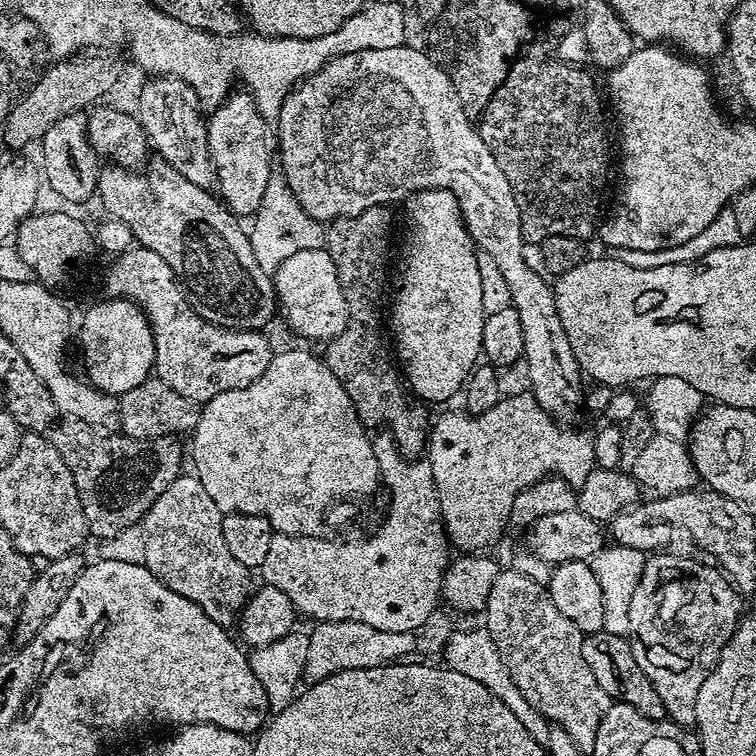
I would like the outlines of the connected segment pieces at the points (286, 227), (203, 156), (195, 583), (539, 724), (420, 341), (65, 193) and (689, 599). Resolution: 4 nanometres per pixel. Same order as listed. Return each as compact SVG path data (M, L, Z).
M273 178L266 186L266 194L262 194L262 202L252 222L252 228L250 227L252 249L258 262L266 270L275 270L282 262L286 262L286 258L298 254L300 250L323 248L326 244L325 225L314 219L301 206L288 181L283 178Z
M157 76L149 79L149 81L149 84L140 92L138 119L148 133L151 145L155 151L157 148L164 155L162 157L163 163L169 164L174 170L178 170L178 174L182 174L182 178L190 178L190 182L208 188L214 180L214 169L210 146L208 145L208 120L206 116L200 113L200 107L202 107L200 96L194 90L194 86L190 86L185 80L177 76Z
M182 474L150 506L144 515L142 527L146 538L144 567L161 580L170 590L190 598L214 622L225 626L237 623L250 597L252 580L250 570L230 554L226 538L222 538L225 513L206 494L206 486L195 474Z
M480 626L476 630L458 630L451 634L444 650L447 667L458 670L459 673L466 674L467 677L474 678L475 681L482 683L515 715L518 722L534 735L534 740L539 744L547 745L549 742L549 730L551 725L544 716L538 714L531 706L530 702L522 695L522 690L518 689L517 683L510 675L510 670L506 667L506 662L502 661L502 656L498 653L498 646L490 636L485 627Z
M427 188L424 192L407 197L407 204L408 245L404 248L404 269L400 272L400 285L392 300L390 336L407 387L424 402L448 400L456 391L459 393L465 387L482 356L486 313L482 306L481 257L453 192L445 188Z
M78 111L68 114L48 130L40 141L44 178L51 188L70 202L84 202L97 193L102 171L99 155L89 140L89 117Z
M668 550L649 555L644 561L642 578L638 578L634 598L630 598L626 633L638 666L642 666L646 678L654 682L658 698L662 698L665 717L684 730L695 725L698 690L702 690L702 682L706 682L709 674L716 669L722 650L740 625L742 615L741 593L719 568L700 560L691 560L688 554L673 554Z

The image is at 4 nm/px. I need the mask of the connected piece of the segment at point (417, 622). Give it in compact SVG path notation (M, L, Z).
M377 435L374 443L386 489L386 517L378 534L367 542L335 548L275 533L270 538L262 580L288 595L296 612L305 612L312 622L349 620L366 622L378 630L415 633L431 618L436 603L441 603L450 545L444 534L432 465L427 459L405 456L391 435Z

